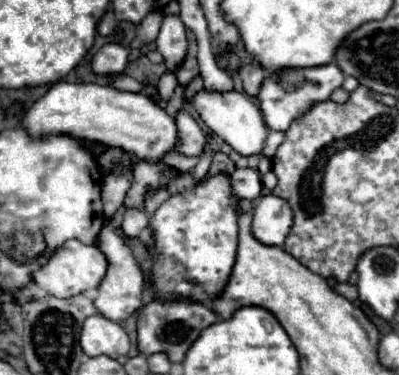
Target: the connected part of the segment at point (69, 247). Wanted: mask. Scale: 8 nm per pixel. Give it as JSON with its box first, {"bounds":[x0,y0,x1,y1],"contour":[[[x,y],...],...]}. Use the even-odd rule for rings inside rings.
{"bounds":[34,239,108,297],"contour":[[[72,239],[66,241],[60,249],[56,249],[56,253],[48,259],[48,263],[40,271],[36,271],[34,279],[40,289],[52,293],[54,297],[74,297],[84,291],[94,291],[102,283],[106,269],[108,269],[108,259],[98,247],[84,245]]]}

